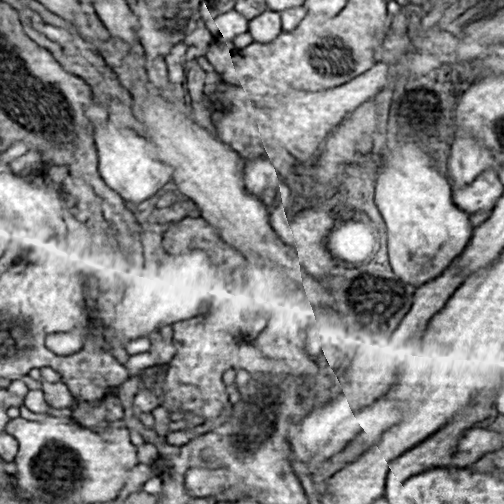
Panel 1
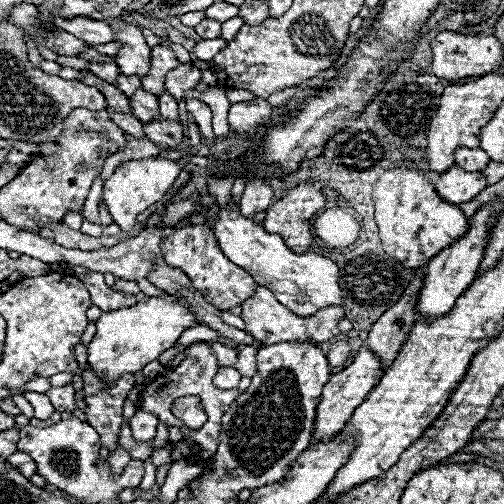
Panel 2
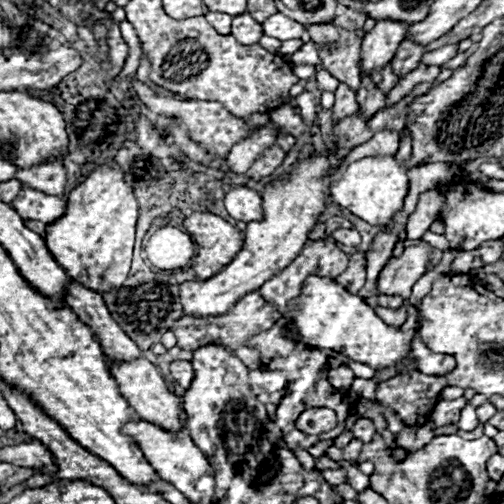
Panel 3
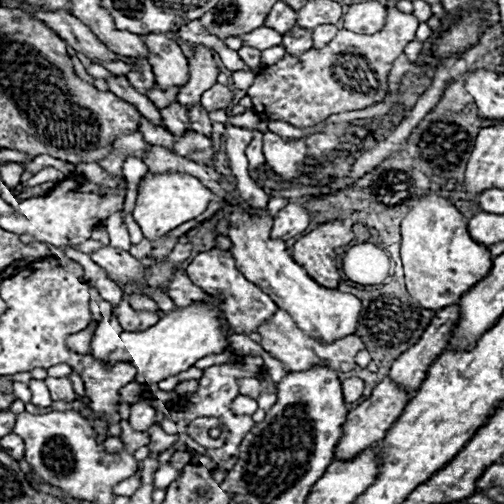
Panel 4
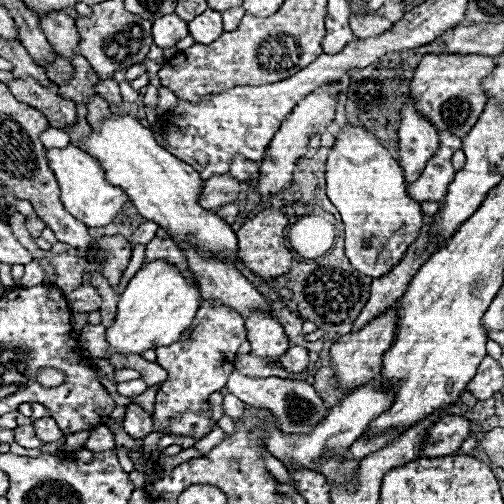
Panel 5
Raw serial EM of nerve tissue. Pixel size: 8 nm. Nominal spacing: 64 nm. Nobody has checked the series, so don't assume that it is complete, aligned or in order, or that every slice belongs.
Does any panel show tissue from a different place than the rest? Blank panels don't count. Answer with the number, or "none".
none

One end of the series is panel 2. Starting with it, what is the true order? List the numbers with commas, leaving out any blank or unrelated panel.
2, 4, 3, 1, 5

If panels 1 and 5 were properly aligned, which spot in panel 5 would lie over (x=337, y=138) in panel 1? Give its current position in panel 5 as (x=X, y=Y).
(x=286, y=133)

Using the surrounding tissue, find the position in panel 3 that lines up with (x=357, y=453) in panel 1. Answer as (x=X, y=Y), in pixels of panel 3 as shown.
(x=148, y=483)

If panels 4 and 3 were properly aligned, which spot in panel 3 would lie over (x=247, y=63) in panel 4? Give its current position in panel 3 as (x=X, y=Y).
(x=295, y=52)

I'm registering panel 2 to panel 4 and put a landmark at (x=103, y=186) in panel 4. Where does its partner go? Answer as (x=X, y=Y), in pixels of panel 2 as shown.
(x=71, y=171)

